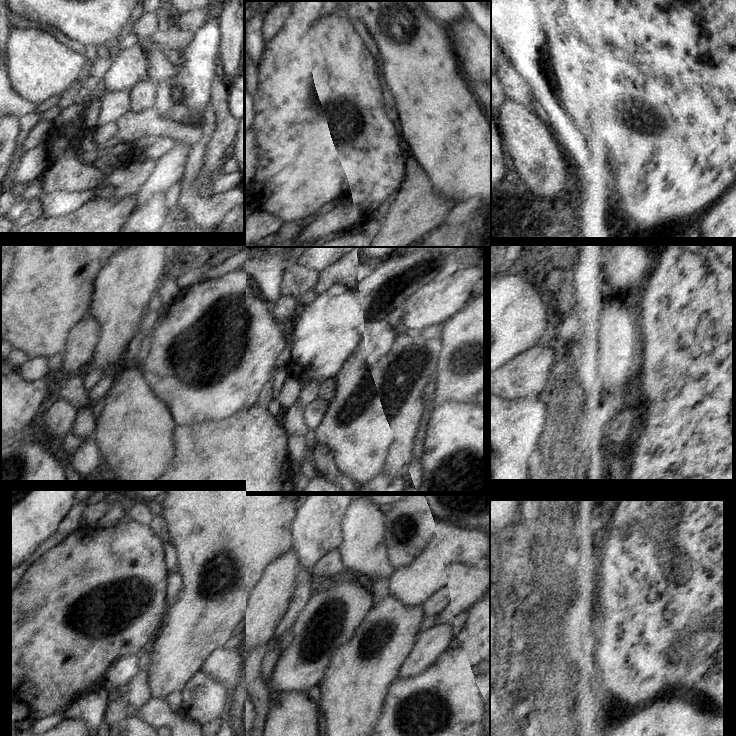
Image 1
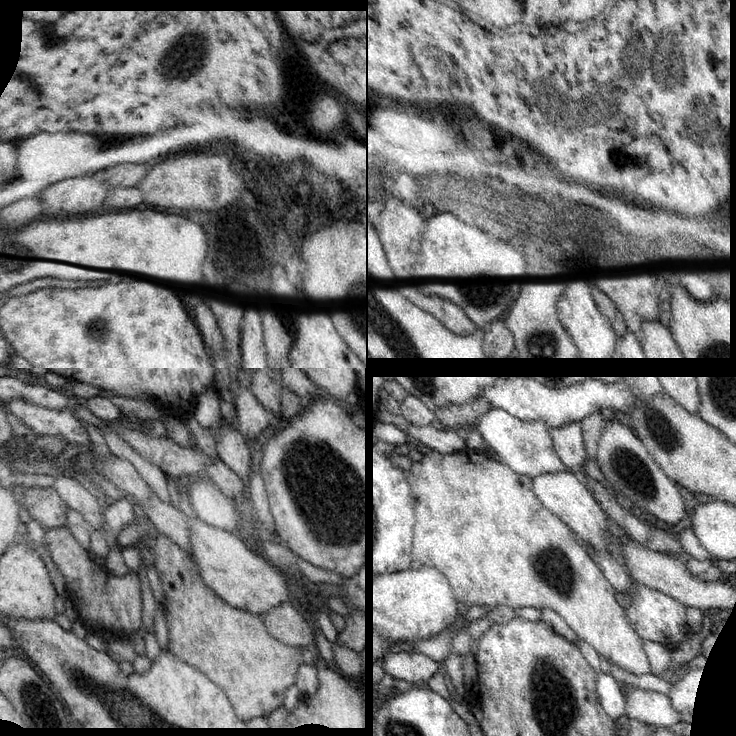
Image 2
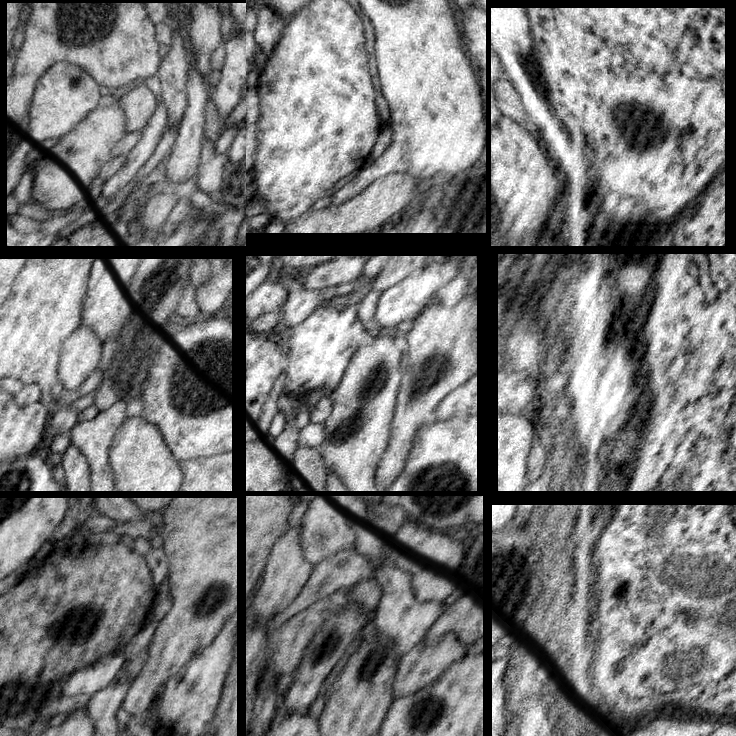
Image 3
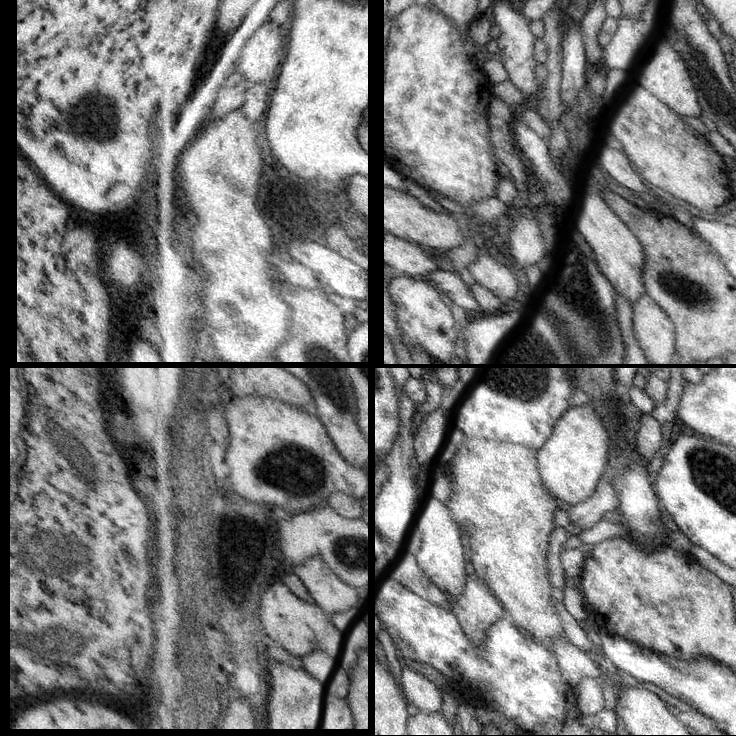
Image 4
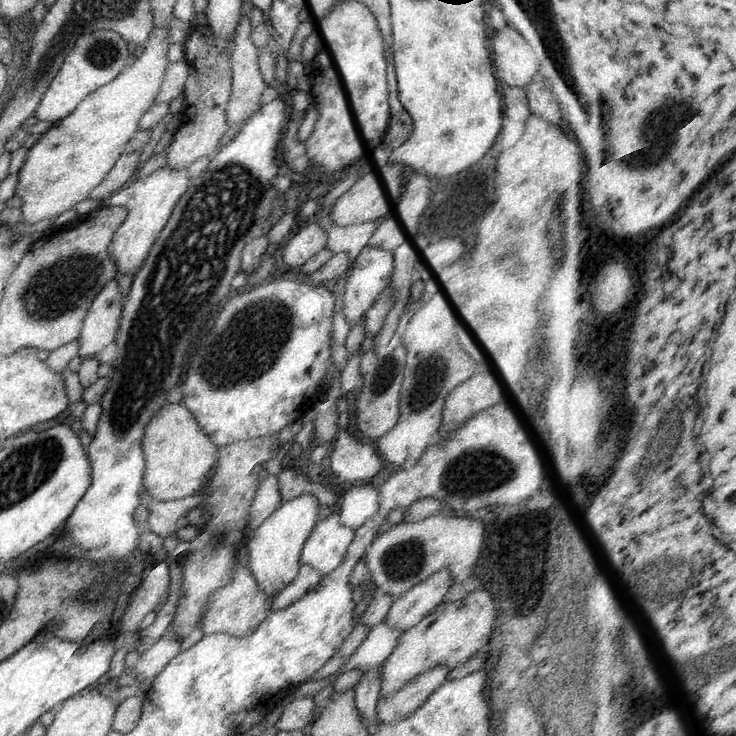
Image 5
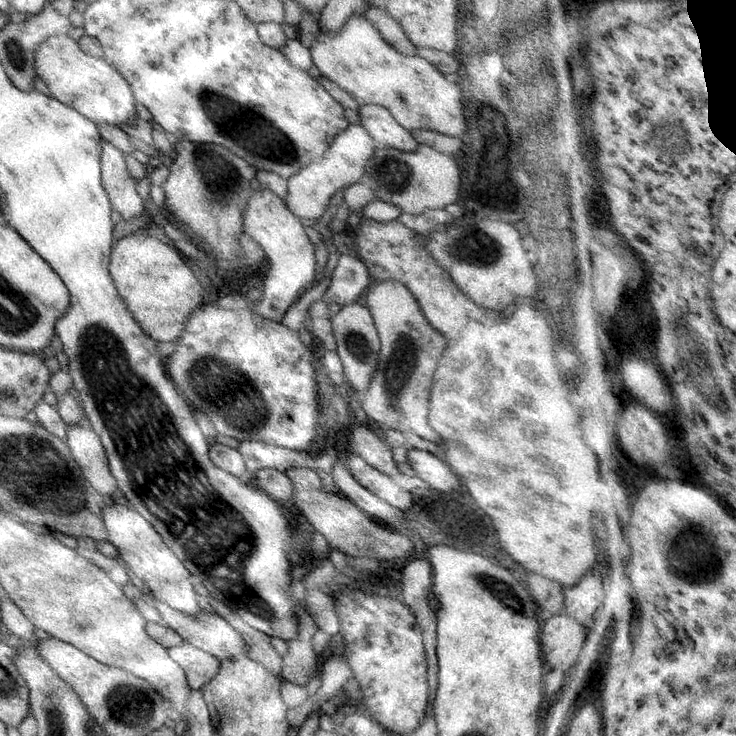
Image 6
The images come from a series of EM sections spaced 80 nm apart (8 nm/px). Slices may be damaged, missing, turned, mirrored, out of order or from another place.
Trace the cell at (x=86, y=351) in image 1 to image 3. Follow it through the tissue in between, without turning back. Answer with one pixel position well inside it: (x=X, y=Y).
(x=78, y=357)

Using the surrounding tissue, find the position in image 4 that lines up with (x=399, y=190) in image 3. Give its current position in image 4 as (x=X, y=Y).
(x=353, y=195)

